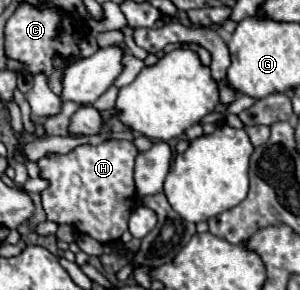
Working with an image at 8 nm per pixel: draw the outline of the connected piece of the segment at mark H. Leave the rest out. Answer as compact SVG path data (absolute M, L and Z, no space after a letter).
M108 140L104 144L92 146L82 144L76 146L68 154L46 154L36 164L40 168L40 178L46 178L50 184L46 190L40 192L42 208L46 212L46 220L56 224L68 224L78 234L86 234L100 244L112 244L120 240L120 236L128 230L128 216L136 202L136 186L134 186L134 158L138 156L136 146L128 140Z

